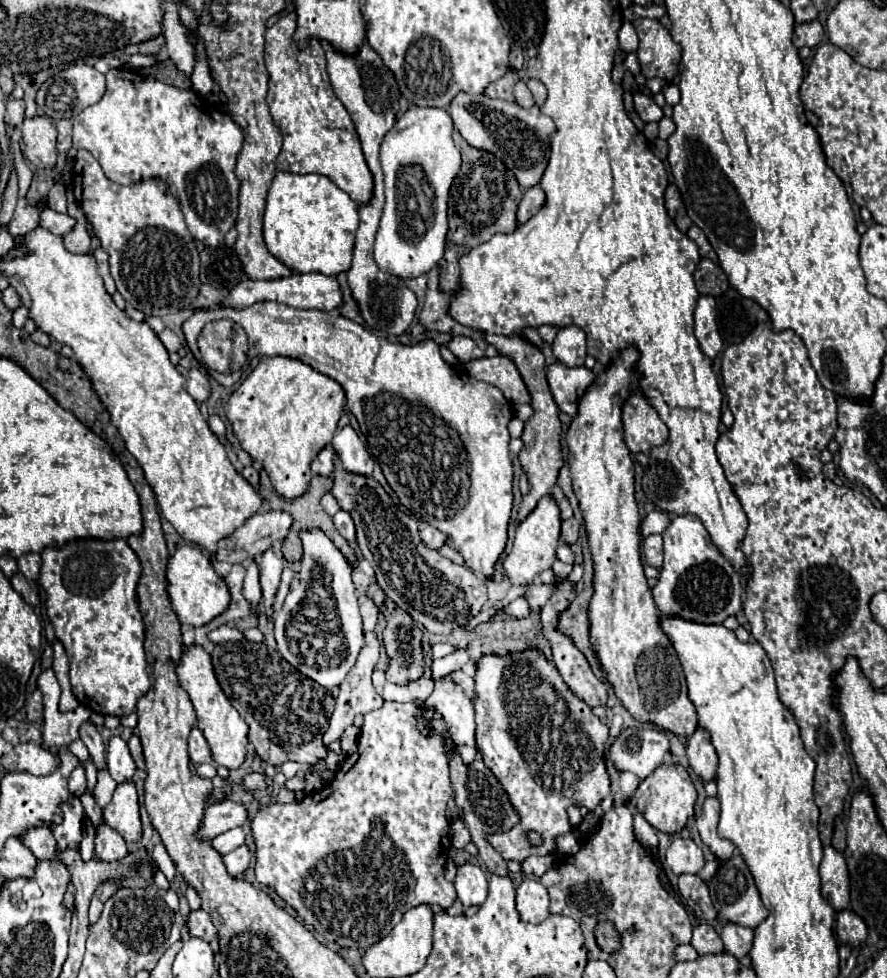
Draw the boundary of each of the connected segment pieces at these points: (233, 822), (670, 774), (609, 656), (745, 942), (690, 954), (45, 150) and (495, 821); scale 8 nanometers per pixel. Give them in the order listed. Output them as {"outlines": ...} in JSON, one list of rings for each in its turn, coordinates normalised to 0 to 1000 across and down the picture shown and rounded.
{"outlines":[[[[254,817],[251,821],[236,823],[231,827],[231,837],[229,837],[224,856],[240,858],[263,846],[272,846],[276,839],[278,839],[278,827],[272,821]]],[[[747,780],[729,797],[723,799],[723,803],[716,809],[716,817],[718,817],[720,831],[741,850],[759,854],[759,852],[766,852],[775,844],[777,835],[781,835],[781,823],[786,817],[786,809],[784,809],[784,803],[779,801],[775,786],[770,786],[766,780]]],[[[709,355],[682,381],[673,383],[653,410],[653,422],[639,441],[646,502],[653,510],[669,570],[664,655],[700,721],[718,737],[738,739],[772,758],[788,743],[786,727],[777,719],[766,672],[743,639],[743,623],[725,588],[720,567],[723,527],[714,506],[714,471],[702,449],[700,414],[711,400],[718,402],[718,367],[718,359]]],[[[820,944],[813,952],[813,960],[815,960],[817,972],[824,974],[826,979],[835,981],[844,974],[844,970],[849,966],[849,950],[835,948],[829,944]]],[[[766,966],[766,968],[761,970],[759,979],[761,979],[761,983],[770,983],[770,981],[781,983],[781,981],[786,981],[786,972],[784,972],[779,966]]],[[[42,118],[37,122],[28,122],[24,128],[24,138],[28,144],[28,158],[42,173],[60,173],[64,169],[64,132],[55,120]]],[[[511,770],[508,776],[508,801],[511,801],[511,811],[513,811],[513,821],[517,825],[517,837],[524,842],[524,846],[531,852],[531,860],[540,868],[540,876],[549,882],[549,889],[560,895],[572,895],[572,880],[551,864],[549,856],[558,852],[560,848],[576,848],[585,842],[585,831],[574,819],[574,813],[560,799],[560,794],[554,790],[554,786],[547,784],[542,772],[538,770],[538,776],[526,784],[522,782],[517,770]]]]}

